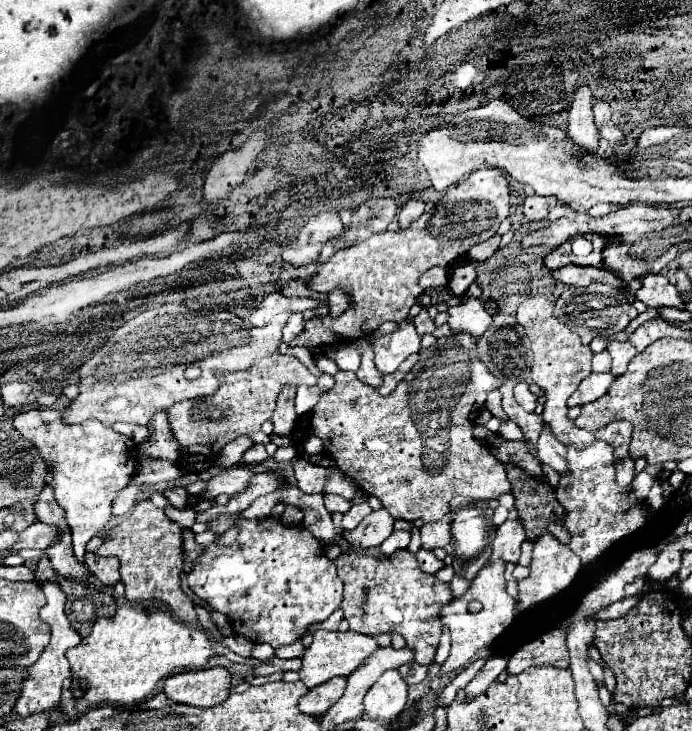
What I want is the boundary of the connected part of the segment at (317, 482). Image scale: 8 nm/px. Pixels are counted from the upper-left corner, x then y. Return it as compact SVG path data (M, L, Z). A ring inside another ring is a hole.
M294 460L292 470L294 470L294 476L296 476L298 488L306 494L322 492L328 474L334 472L334 468L322 468L322 466L310 464L306 460Z

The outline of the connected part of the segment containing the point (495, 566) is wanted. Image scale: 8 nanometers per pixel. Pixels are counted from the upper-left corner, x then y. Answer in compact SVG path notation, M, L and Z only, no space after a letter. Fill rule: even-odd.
M496 560L492 564L486 564L476 578L472 580L472 586L468 588L466 594L454 598L450 604L442 606L440 610L440 620L442 624L450 630L452 634L452 650L448 660L442 664L442 670L438 674L438 678L442 678L444 674L456 672L458 668L462 668L464 664L468 664L472 660L472 656L480 650L490 646L512 622L514 622L514 604L516 600L506 592L506 578L504 578L504 562ZM472 600L482 602L482 610L478 614L470 614L466 608Z

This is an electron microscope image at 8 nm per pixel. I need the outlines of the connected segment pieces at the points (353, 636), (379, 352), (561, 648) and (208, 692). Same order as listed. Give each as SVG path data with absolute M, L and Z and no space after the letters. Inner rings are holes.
M316 630L312 636L312 644L310 648L304 652L302 656L302 668L300 668L300 680L308 686L314 688L334 676L350 676L354 672L354 668L360 666L360 662L364 662L366 658L370 658L376 648L380 648L380 644L366 634L360 632L328 632L328 630Z
M400 322L400 326L386 336L380 336L372 344L374 364L382 374L394 372L410 354L420 350L420 336L412 322Z
M554 628L516 650L508 660L508 674L520 674L530 666L554 666L568 668L570 656L566 648L566 632Z
M222 666L188 670L164 680L162 692L176 704L208 708L220 704L230 694L232 678Z

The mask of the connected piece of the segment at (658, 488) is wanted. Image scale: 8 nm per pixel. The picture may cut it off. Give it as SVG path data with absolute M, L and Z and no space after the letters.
M656 480L646 498L646 501L654 510L659 510L665 505L665 503L660 503L660 494L662 494L662 492L663 490L659 480Z

